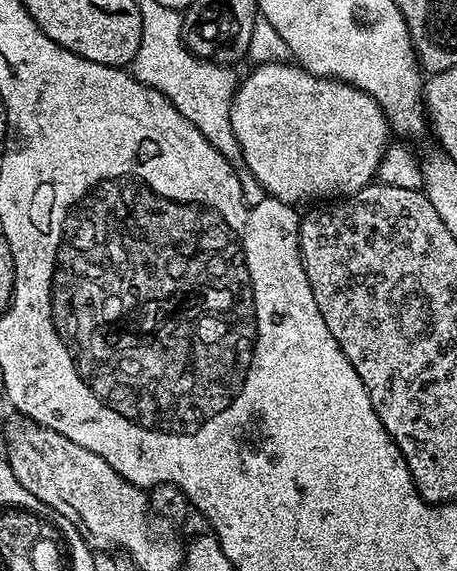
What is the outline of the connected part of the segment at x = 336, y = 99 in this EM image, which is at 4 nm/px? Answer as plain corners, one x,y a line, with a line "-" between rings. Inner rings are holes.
272,62
250,71
246,78
240,79
229,108
229,119
241,149
240,161
245,162
244,169
253,175
268,197
297,204
300,198
313,198
316,194
348,196
377,178
391,127
385,121
385,111
371,96
345,82
310,74
296,64

